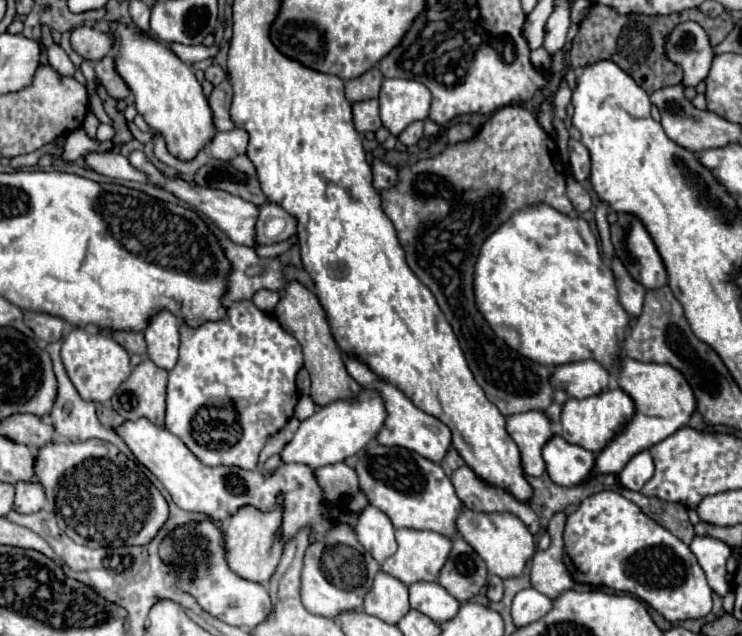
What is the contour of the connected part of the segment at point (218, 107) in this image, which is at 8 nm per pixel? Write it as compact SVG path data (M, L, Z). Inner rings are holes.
M229 79L215 85L209 95L209 107L213 111L213 125L217 131L231 131L235 127L233 121L229 119L231 97L233 97L233 89L231 89Z

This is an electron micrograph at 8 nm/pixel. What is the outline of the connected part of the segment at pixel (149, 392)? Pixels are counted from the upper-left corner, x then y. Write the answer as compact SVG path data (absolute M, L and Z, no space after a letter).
M145 359L119 385L111 405L123 419L135 421L147 417L161 427L165 419L165 387L167 371L157 367L151 359Z

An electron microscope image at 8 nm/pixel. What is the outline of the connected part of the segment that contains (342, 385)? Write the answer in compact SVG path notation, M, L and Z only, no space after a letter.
M289 283L289 287L285 287L275 311L273 311L275 319L281 323L281 327L285 327L285 331L289 331L303 347L303 357L305 357L305 369L309 371L311 377L311 399L317 405L329 405L337 399L343 397L343 393L347 391L345 399L351 399L349 395L355 391L361 391L361 387L355 387L355 379L347 373L341 351L337 349L325 311L319 305L317 295L301 285L301 283Z

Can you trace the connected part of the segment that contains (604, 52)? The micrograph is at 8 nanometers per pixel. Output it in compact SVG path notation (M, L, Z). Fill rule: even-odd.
M591 5L587 17L579 23L579 33L571 49L571 65L583 67L597 59L611 59L625 73L629 73L637 85L649 95L661 87L677 85L683 79L683 71L665 57L665 39L675 25L681 23L679 13L671 15L619 15L607 5Z

